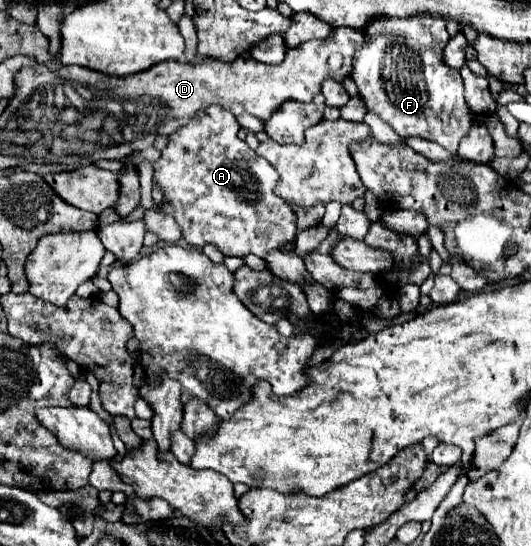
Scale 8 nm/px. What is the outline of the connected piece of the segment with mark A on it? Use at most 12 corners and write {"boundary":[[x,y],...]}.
{"boundary":[[210,105],[154,163],[188,245],[294,241],[276,169]]}

